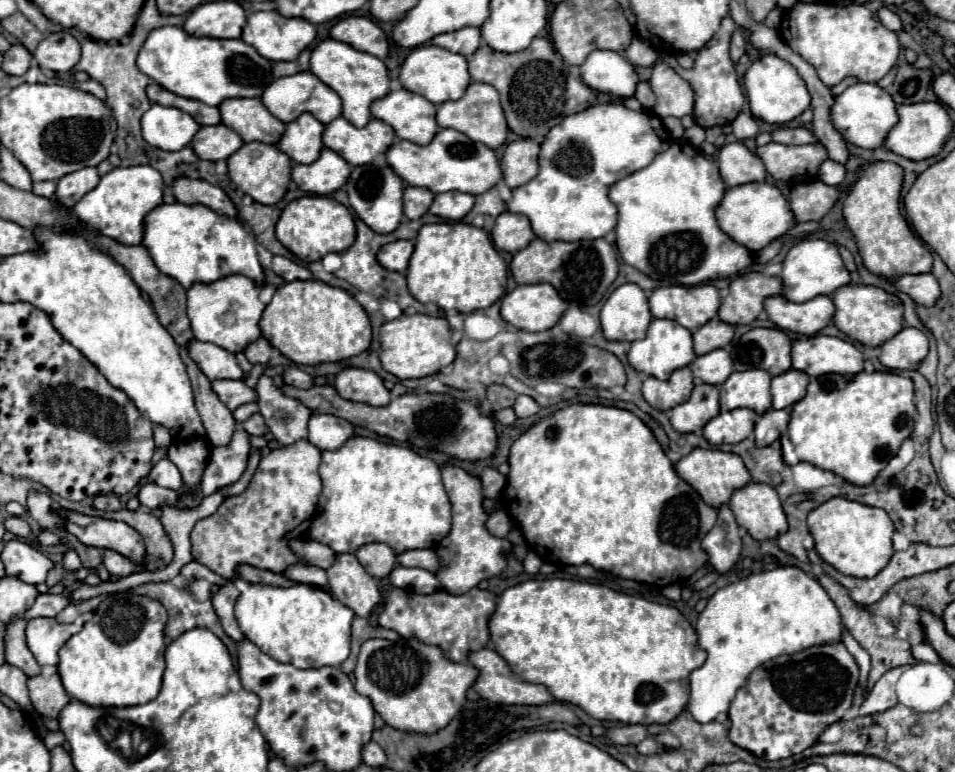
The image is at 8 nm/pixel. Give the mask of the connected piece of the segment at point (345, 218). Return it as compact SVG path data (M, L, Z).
M302 196L292 200L280 214L276 224L276 238L302 262L316 262L328 252L342 252L352 246L356 238L354 218L346 206L330 196Z

